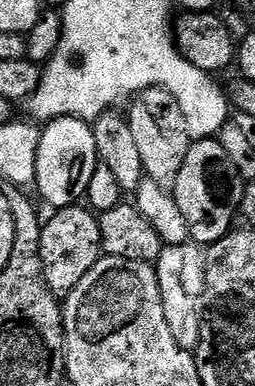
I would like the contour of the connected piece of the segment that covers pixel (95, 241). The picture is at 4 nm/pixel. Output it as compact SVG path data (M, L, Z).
M84 205L60 207L41 228L41 239L39 240L39 256L45 276L45 285L54 296L64 296L73 291L75 284L95 268L95 264L103 257L101 248L101 224L98 215L94 211L86 208Z

